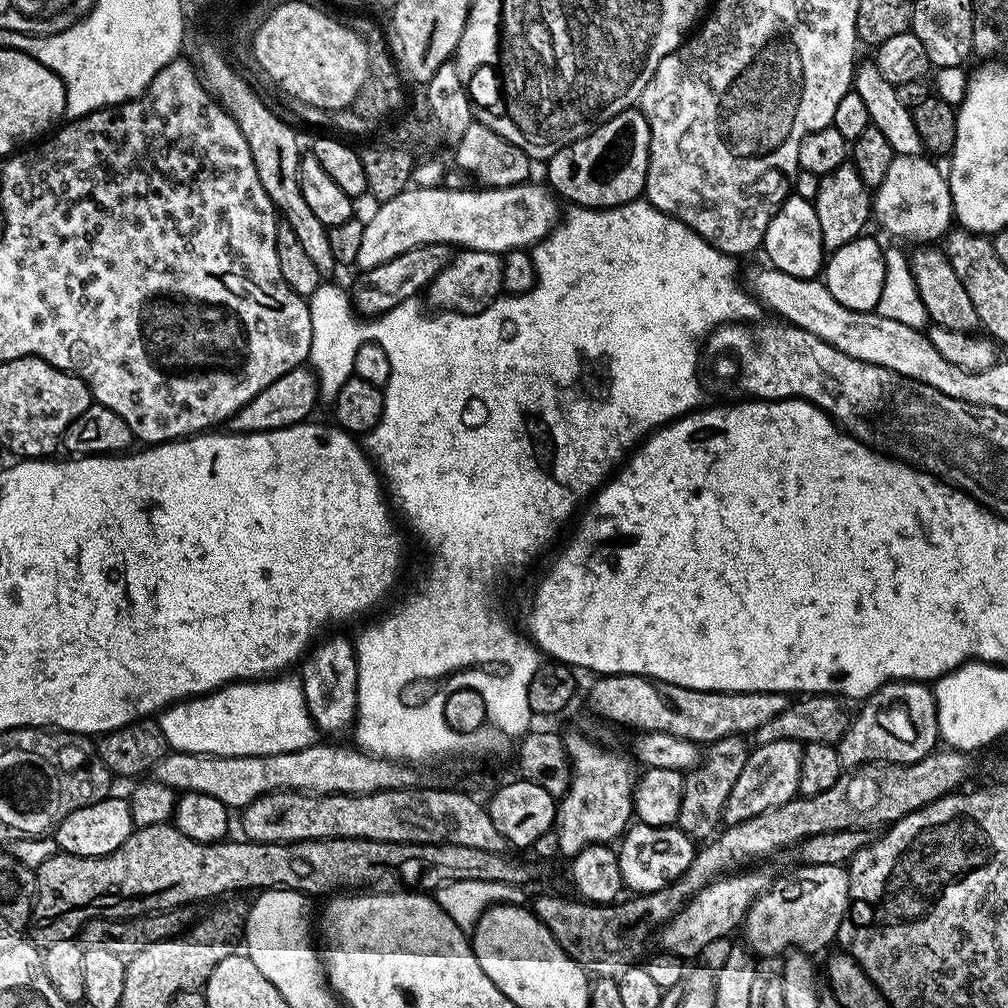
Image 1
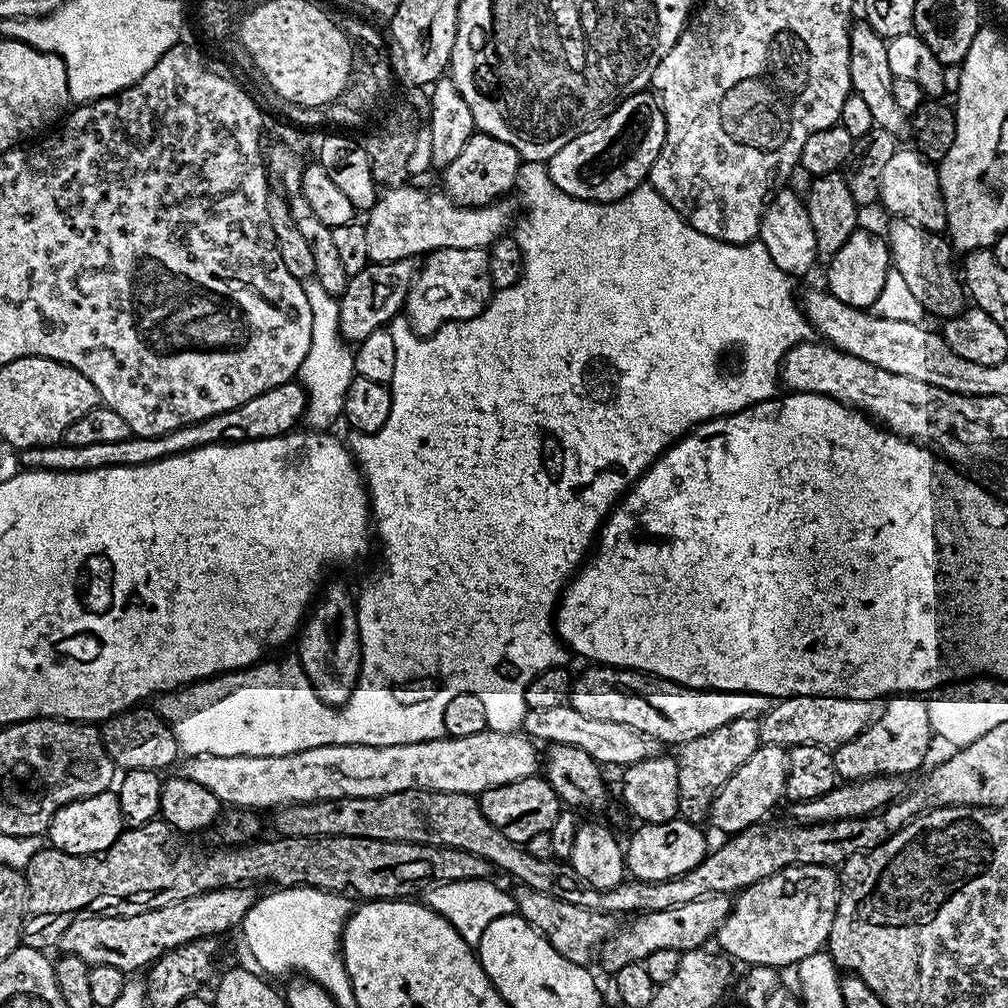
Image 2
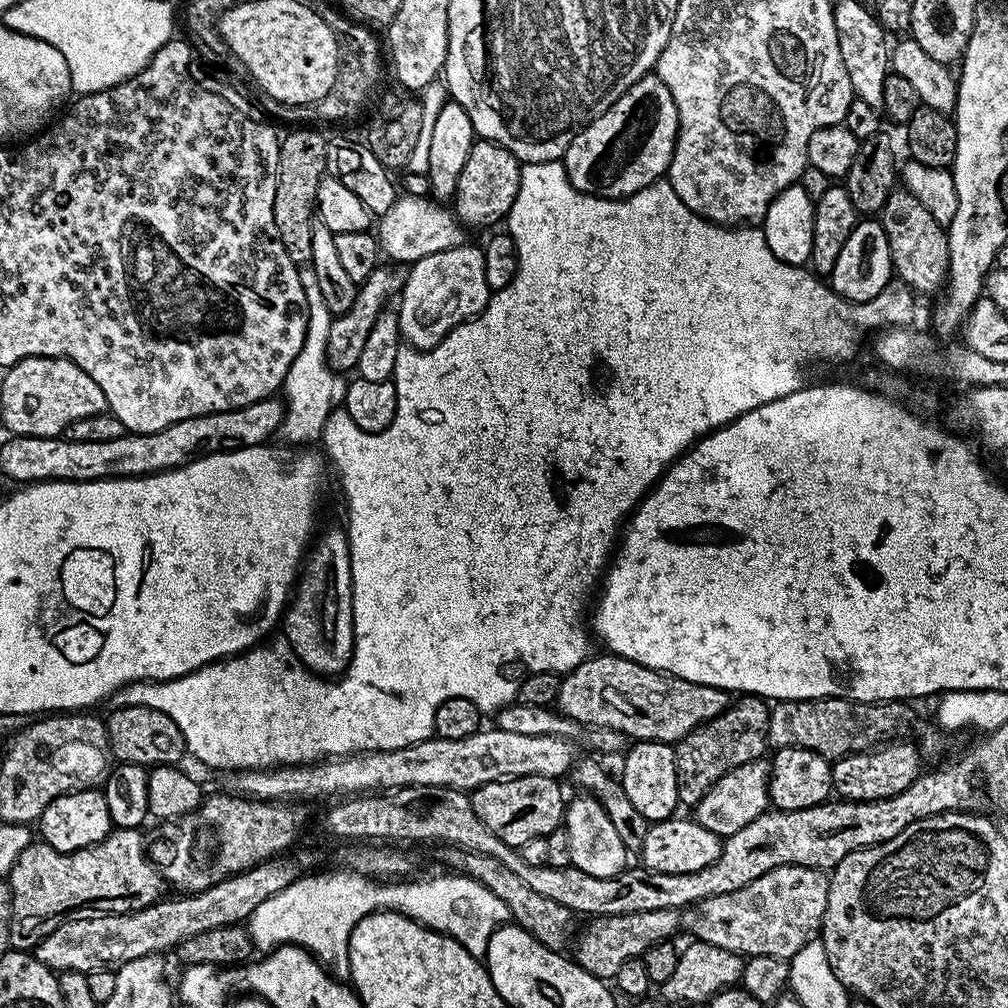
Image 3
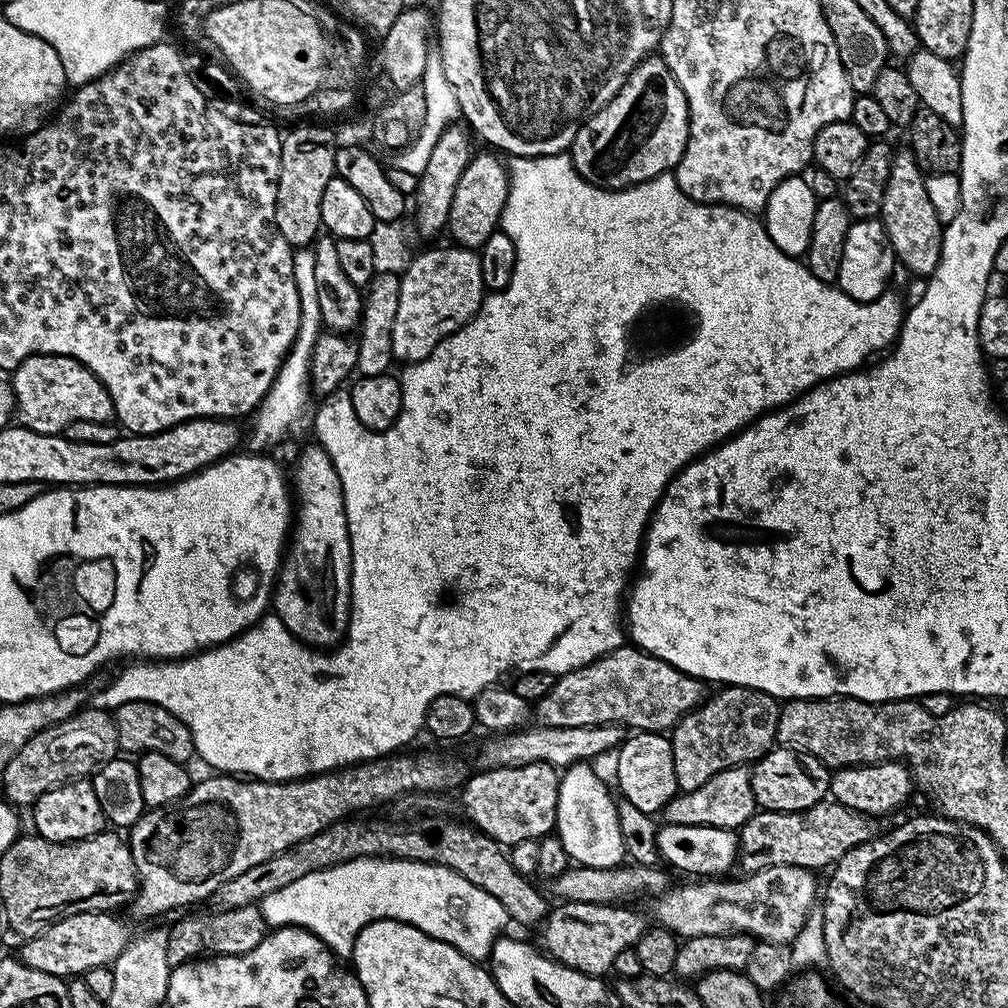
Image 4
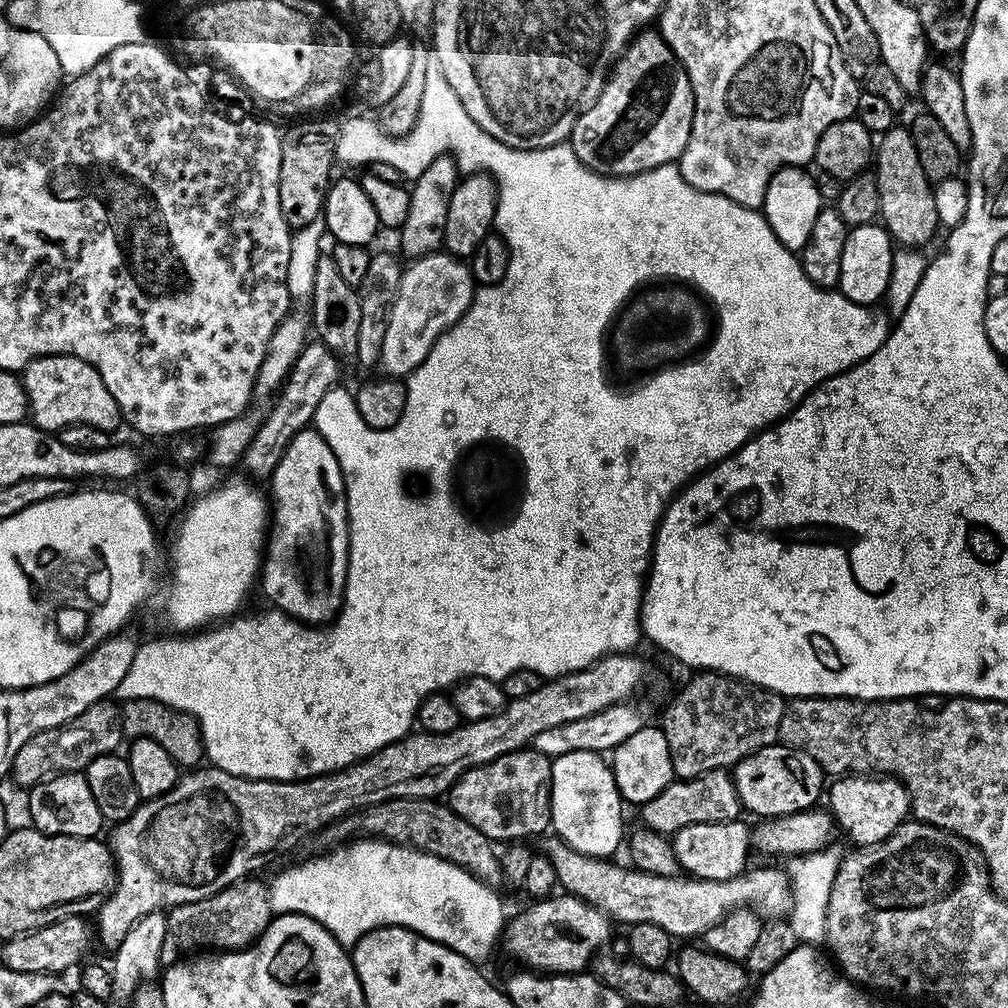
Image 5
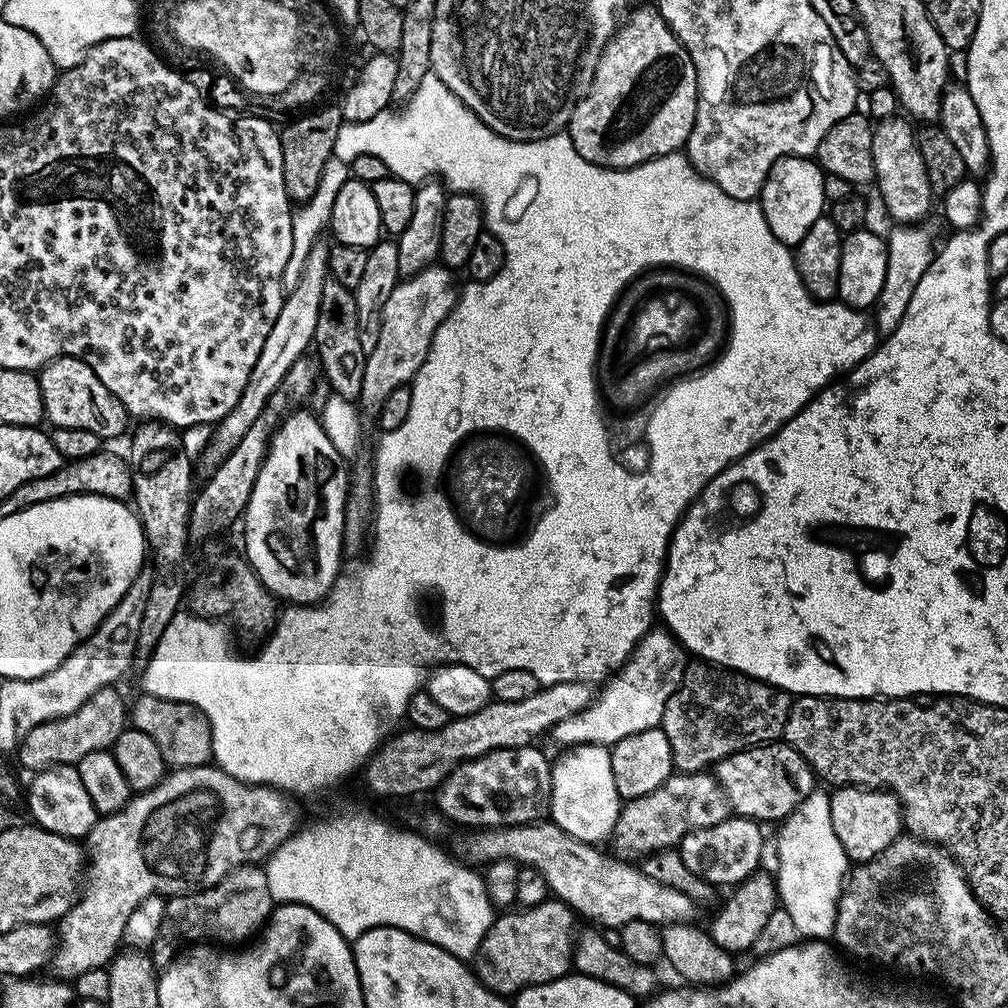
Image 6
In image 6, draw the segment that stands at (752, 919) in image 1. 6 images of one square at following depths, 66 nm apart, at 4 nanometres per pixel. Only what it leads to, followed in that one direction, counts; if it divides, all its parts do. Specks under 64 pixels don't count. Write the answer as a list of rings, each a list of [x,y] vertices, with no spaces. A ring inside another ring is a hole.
[[[554,823],[516,824],[513,828],[486,828],[465,833],[460,840],[459,855],[469,865],[487,866],[495,860],[512,860],[521,866],[536,868],[546,878],[555,899],[568,905],[577,917],[593,920],[596,923],[593,925],[601,929],[620,929],[626,922],[639,920],[667,926],[687,924],[697,919],[697,901],[682,894],[682,890],[670,890],[670,886],[646,878],[639,867],[611,855],[608,857],[599,852],[595,843],[579,841]]]

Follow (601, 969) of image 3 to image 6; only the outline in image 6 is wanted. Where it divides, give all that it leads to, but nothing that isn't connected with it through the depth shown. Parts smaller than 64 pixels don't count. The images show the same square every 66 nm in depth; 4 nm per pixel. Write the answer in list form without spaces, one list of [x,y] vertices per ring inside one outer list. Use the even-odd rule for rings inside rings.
[[[549,898],[533,908],[508,910],[492,921],[486,938],[474,957],[474,971],[491,992],[515,997],[524,988],[554,982],[573,971],[572,952],[576,949],[578,917],[561,900]]]

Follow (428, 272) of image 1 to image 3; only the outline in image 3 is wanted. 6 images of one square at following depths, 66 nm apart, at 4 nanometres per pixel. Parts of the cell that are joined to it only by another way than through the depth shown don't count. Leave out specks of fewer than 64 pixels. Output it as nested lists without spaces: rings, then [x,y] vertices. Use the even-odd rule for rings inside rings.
[[[384,262],[380,267],[366,278],[366,282],[358,285],[354,306],[346,310],[346,314],[333,316],[330,322],[330,334],[326,336],[325,358],[332,371],[337,374],[352,372],[355,369],[358,358],[362,358],[362,345],[370,330],[374,330],[374,322],[378,320],[378,314],[382,314],[389,307],[388,299],[399,297],[408,277],[408,268],[399,262]]]

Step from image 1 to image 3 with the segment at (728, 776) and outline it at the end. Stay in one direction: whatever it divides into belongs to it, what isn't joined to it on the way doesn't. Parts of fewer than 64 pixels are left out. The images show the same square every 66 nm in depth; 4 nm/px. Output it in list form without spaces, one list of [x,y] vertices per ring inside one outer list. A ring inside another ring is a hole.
[[[751,694],[741,695],[729,703],[728,709],[722,714],[718,714],[713,720],[706,724],[699,724],[690,734],[686,734],[675,745],[676,749],[676,773],[678,774],[678,798],[680,804],[695,806],[704,796],[704,792],[718,778],[722,778],[730,770],[742,766],[751,760],[761,759],[765,755],[764,751],[769,751],[768,742],[768,714],[770,708],[761,697]]]

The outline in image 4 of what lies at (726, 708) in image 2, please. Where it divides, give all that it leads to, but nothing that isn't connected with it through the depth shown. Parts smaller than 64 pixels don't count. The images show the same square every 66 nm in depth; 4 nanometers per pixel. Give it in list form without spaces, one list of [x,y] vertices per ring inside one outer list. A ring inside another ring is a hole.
[[[635,646],[616,648],[607,656],[599,656],[594,662],[582,666],[565,676],[557,676],[554,686],[542,699],[535,701],[534,720],[542,728],[577,728],[578,726],[594,726],[595,724],[615,724],[628,730],[641,732],[663,732],[675,728],[676,723],[687,712],[702,703],[705,699],[705,681],[695,676],[687,676],[674,666],[662,662],[656,656],[641,652]]]

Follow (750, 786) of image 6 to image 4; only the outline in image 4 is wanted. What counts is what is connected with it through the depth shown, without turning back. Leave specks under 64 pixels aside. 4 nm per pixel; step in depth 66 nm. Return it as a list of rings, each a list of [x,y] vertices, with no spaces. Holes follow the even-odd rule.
[[[783,746],[773,747],[760,760],[751,765],[752,789],[757,805],[765,812],[801,812],[810,806],[819,804],[821,800],[829,795],[828,782],[830,770],[818,758],[805,756],[796,751],[795,748],[785,748]]]

